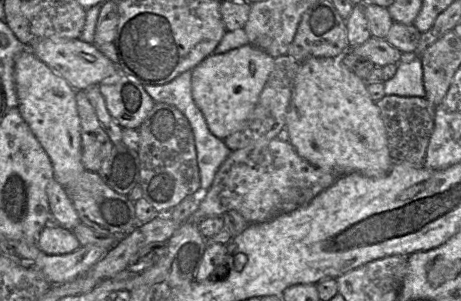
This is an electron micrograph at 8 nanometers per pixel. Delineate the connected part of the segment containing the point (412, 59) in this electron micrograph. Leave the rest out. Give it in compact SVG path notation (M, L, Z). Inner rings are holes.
M402 53L396 74L383 84L386 95L425 97L421 57Z

